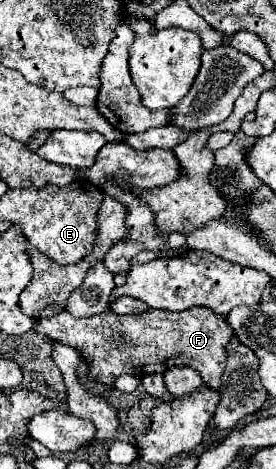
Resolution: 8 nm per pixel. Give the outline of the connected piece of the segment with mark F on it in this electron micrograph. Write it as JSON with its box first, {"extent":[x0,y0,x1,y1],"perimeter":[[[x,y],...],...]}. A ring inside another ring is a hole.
{"extent":[34,308,234,390],"perimeter":[[[190,308],[178,314],[166,310],[146,310],[134,316],[120,316],[108,310],[90,318],[74,318],[68,312],[60,312],[58,316],[38,320],[34,332],[76,348],[82,358],[88,360],[90,372],[108,386],[112,386],[120,374],[144,376],[164,372],[166,366],[168,370],[174,366],[190,366],[214,390],[218,390],[224,370],[224,348],[234,338],[226,316],[218,316],[208,308]]]}

